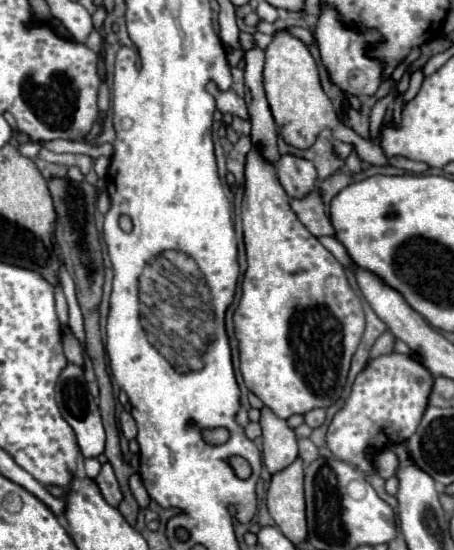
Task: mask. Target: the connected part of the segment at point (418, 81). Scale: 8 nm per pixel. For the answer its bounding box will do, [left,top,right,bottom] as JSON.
[402,68,424,107]

